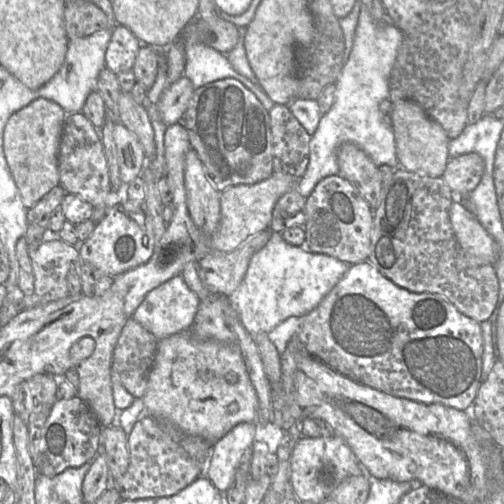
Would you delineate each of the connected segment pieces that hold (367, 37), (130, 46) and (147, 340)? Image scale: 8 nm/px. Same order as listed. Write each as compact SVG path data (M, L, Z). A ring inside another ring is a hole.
M361 2L352 50L335 82L334 102L330 110L321 116L311 137L309 162L295 187L304 198L311 194L320 180L339 174L337 149L345 142L357 145L377 167L401 168L391 120L382 115L379 105L389 98L390 74L403 40L404 35L398 27L392 22L375 20Z
M115 25L105 53L105 67L115 75L132 70L142 45L127 27Z
M133 318L125 323L115 345L111 369L136 399L145 394L159 340Z

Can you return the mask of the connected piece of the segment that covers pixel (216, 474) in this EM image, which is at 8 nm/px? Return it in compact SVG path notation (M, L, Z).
M243 422L213 445L207 477L219 491L227 491L241 458L246 450L251 449L256 439L255 423Z

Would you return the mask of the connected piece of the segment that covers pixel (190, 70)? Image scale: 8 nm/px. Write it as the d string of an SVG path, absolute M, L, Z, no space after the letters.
M196 19L185 27L179 38L182 39L186 58L183 76L191 81L194 89L217 80L233 78L254 93L267 111L272 109L274 102L261 88L236 72L225 54L204 45L198 40Z

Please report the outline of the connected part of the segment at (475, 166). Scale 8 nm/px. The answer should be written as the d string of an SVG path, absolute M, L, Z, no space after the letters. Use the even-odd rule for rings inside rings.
M463 154L448 160L442 179L455 196L470 195L480 183L484 167L479 154Z

